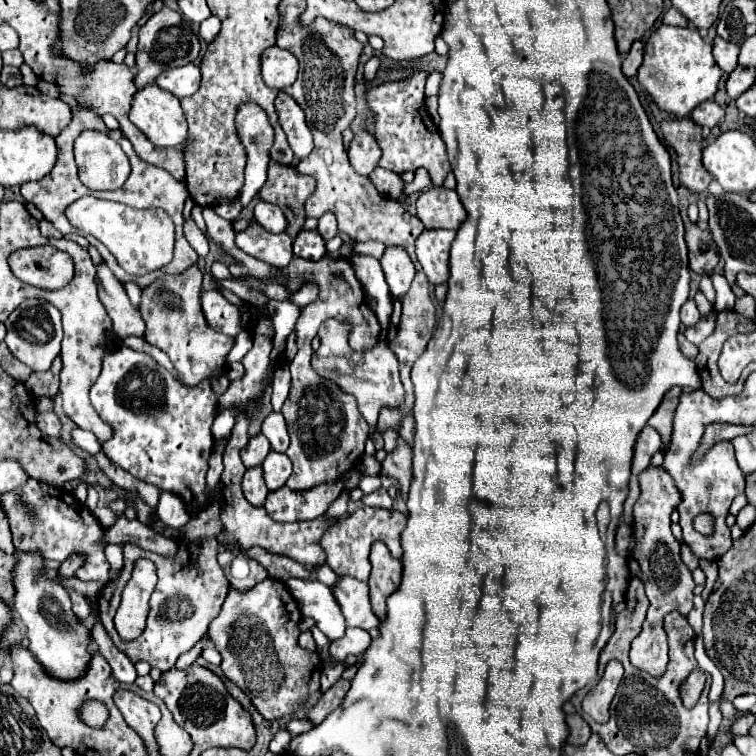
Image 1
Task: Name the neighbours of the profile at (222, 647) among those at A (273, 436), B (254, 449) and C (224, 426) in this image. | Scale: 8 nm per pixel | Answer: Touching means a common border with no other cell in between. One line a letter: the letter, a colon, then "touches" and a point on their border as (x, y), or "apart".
A: apart
B: apart
C: apart

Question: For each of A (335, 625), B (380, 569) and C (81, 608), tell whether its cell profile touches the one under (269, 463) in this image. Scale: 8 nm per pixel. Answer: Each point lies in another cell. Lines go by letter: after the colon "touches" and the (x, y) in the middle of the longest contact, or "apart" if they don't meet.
A: apart
B: apart
C: apart

